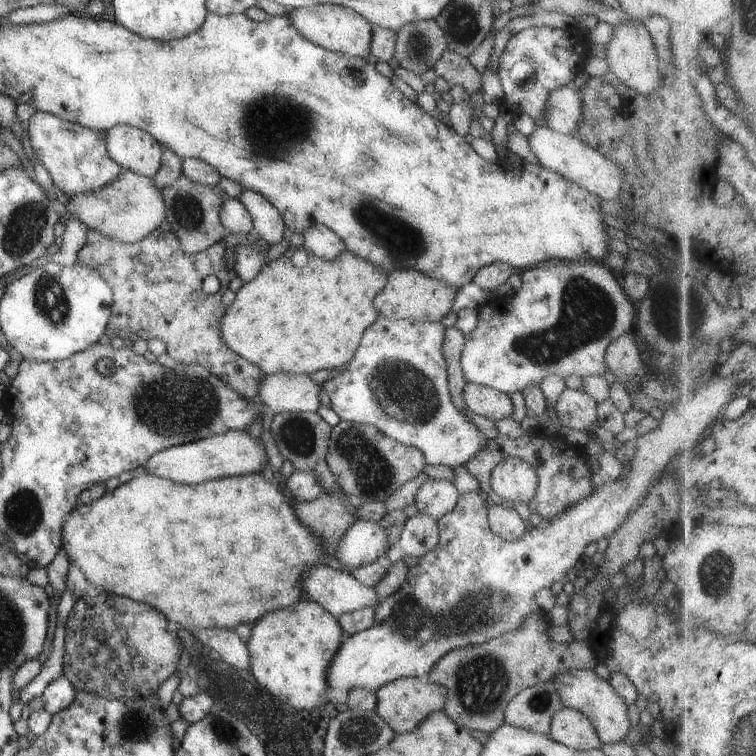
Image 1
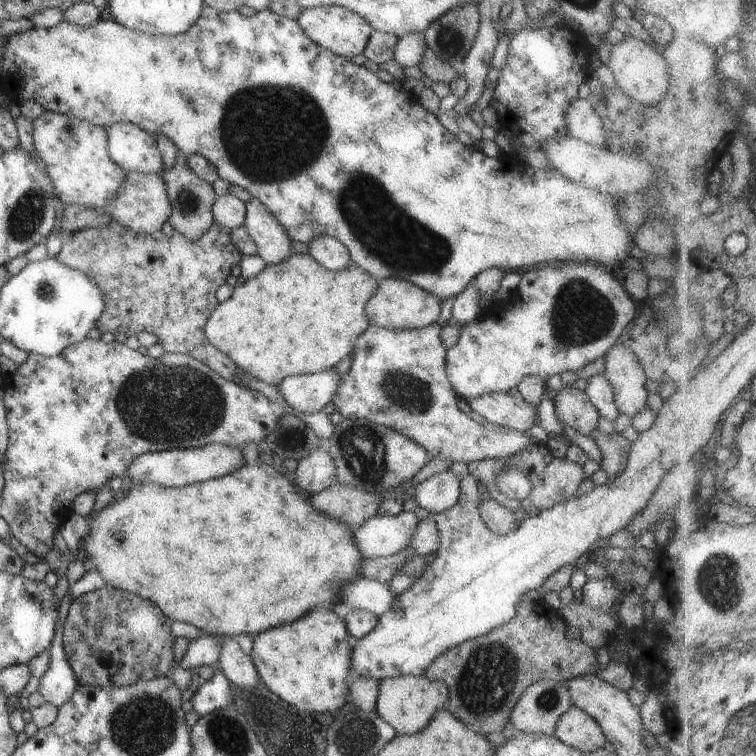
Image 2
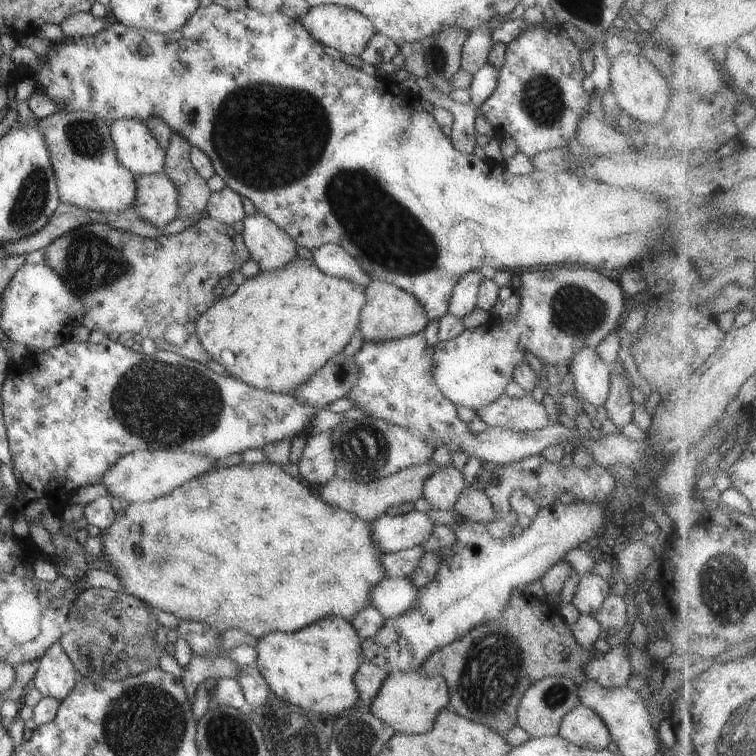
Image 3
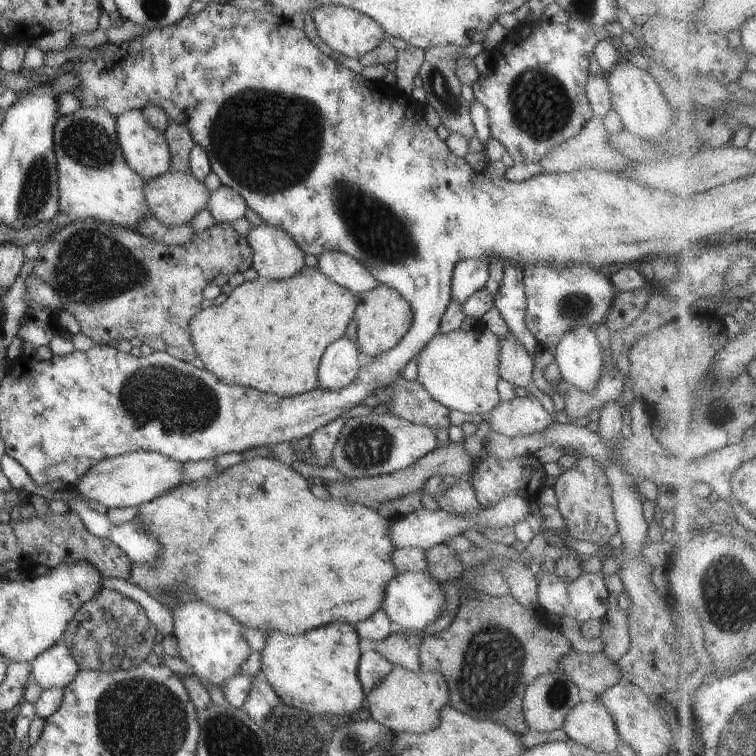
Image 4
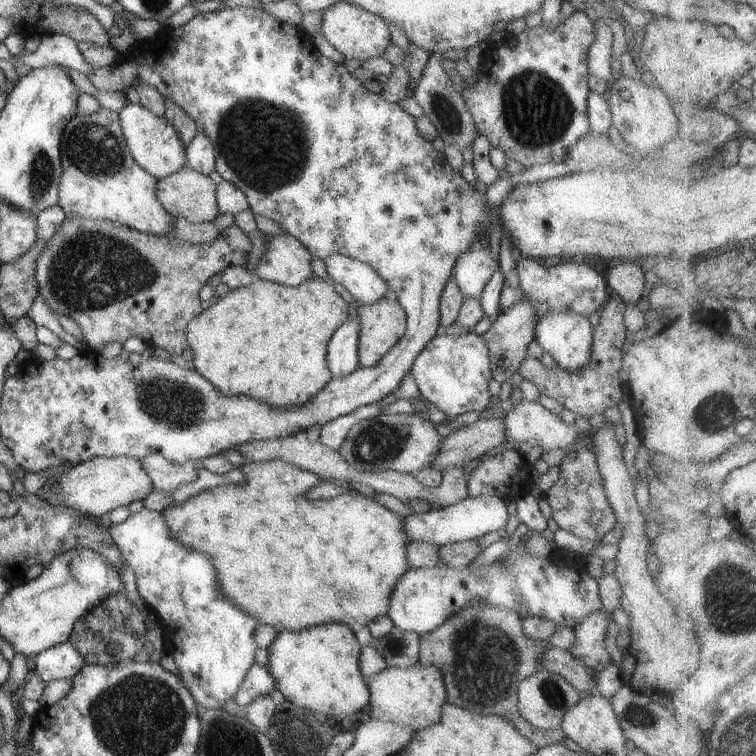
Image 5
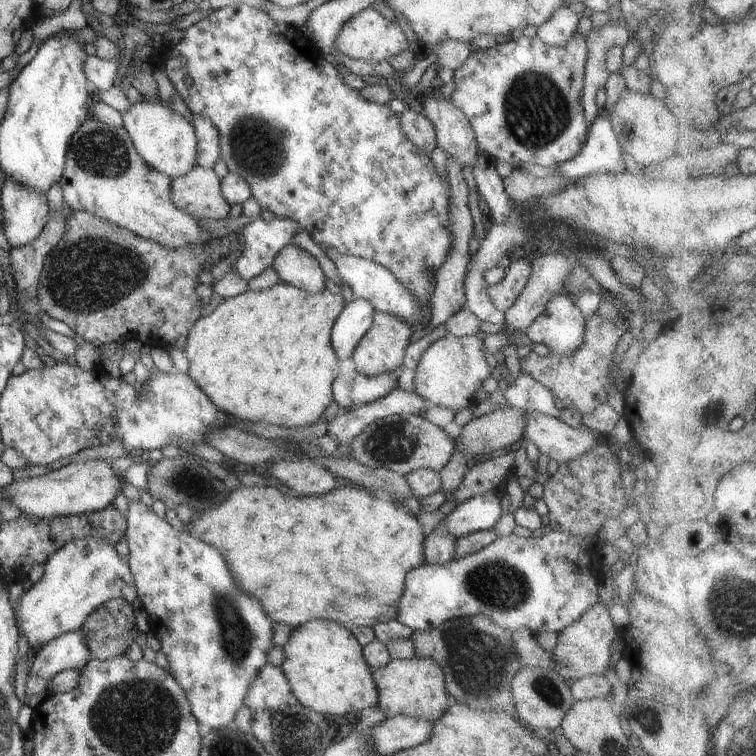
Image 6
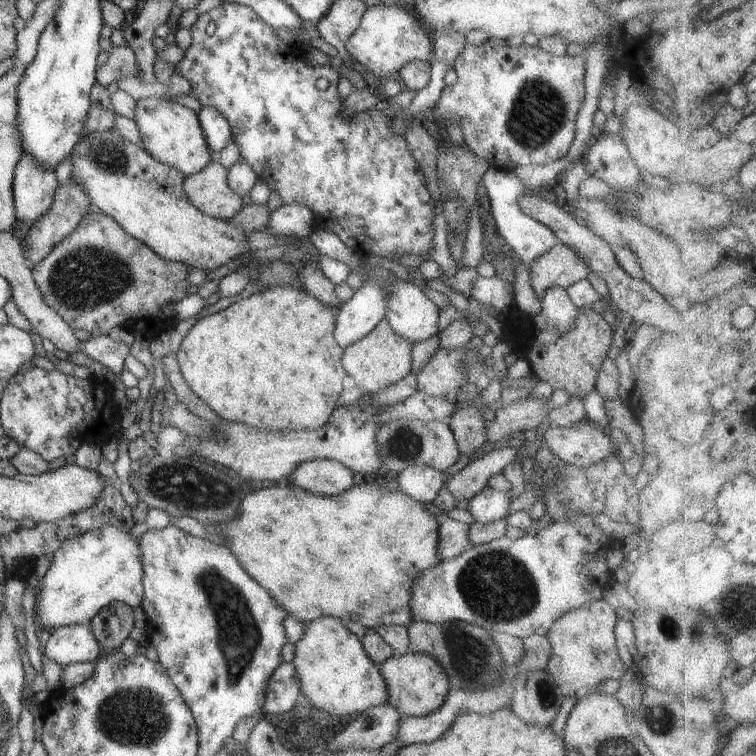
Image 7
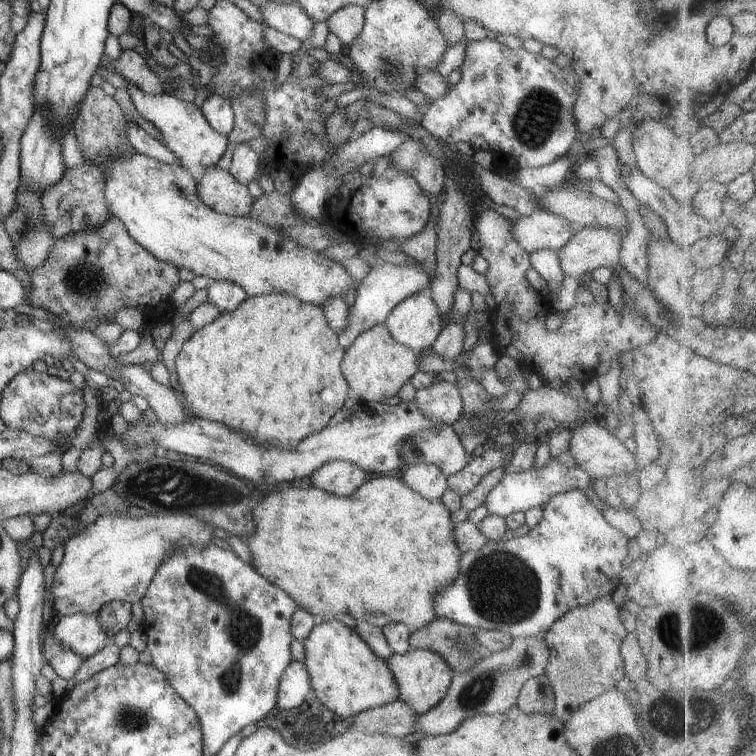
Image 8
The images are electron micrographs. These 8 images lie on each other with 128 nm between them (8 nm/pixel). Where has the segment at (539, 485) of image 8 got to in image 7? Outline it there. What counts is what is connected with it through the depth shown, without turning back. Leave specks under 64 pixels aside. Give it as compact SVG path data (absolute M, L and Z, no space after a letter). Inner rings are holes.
M485 485L467 501L466 510L475 523L482 525L505 518L509 504L507 492Z

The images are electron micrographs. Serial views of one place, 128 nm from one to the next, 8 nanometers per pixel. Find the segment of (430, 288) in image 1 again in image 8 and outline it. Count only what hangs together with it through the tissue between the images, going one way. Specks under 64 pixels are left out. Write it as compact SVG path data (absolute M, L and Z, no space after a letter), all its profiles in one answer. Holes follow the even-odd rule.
M384 322L377 323L350 342L341 359L340 369L350 394L365 402L380 402L382 398L395 395L399 387L415 374L418 369L416 355L410 348L393 340Z

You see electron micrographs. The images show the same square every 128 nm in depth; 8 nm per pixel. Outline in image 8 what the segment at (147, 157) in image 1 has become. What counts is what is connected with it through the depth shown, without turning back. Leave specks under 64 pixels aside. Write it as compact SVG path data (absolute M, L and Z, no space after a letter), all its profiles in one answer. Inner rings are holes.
M131 83L127 92L138 115L157 128L161 135L159 142L176 156L183 168L203 166L206 169L215 166L227 146L228 139L209 126L199 107L167 93L145 94L135 85L131 86Z

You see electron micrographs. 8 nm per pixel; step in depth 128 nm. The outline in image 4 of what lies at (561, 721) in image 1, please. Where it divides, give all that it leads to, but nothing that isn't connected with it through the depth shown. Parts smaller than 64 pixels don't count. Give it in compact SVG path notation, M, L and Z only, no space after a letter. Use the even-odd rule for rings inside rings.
M597 700L579 701L565 715L563 732L577 744L598 753L613 753L621 744L611 715Z

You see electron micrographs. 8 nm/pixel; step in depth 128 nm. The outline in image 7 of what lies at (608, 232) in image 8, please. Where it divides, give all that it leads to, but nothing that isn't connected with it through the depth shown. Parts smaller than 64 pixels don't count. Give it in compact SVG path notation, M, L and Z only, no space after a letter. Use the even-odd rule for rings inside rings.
M559 242L533 259L527 271L537 300L547 289L557 287L565 290L574 282L585 279L590 272L571 247Z

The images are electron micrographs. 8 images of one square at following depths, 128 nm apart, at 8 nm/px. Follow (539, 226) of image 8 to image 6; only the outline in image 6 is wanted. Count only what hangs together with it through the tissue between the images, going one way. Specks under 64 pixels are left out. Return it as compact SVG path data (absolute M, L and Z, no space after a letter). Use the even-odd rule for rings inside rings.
M508 198L508 203L510 204L510 213L507 220L498 223L495 221L487 222L484 237L479 240L476 252L469 257L466 271L464 272L464 307L475 314L480 321L491 322L491 324L502 324L504 312L495 309L495 306L491 304L487 291L484 290L486 284L483 281L482 274L485 269L493 268L500 264L505 257L507 248L522 246L526 242L525 238L530 235L527 226L521 221L519 210L516 209L514 202L511 202Z

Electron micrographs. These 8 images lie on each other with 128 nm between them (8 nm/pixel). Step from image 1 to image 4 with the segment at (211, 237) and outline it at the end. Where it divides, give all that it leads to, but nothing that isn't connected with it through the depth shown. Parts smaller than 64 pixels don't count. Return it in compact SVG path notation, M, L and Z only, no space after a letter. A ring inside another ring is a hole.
M168 119L163 133L170 154L169 171L174 173L189 173L188 158L190 150L195 144L187 127Z

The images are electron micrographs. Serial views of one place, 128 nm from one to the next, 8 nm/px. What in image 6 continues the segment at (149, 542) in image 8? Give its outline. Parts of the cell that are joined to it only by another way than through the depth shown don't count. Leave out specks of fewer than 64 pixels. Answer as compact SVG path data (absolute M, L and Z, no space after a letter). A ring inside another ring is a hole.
M95 537L68 540L61 548L49 555L44 562L41 577L29 589L22 592L15 607L12 608L14 619L17 621L16 629L26 638L28 646L37 650L47 641L63 633L77 631L83 624L84 618L107 599L122 598L132 604L136 597L134 578L128 564L123 561L124 559L117 556L113 545L105 539L99 540Z

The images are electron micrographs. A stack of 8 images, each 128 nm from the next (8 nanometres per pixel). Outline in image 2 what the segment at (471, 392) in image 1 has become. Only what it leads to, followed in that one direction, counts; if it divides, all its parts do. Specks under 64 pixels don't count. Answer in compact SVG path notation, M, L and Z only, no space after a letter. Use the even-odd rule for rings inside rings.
M485 393L467 400L470 412L483 422L495 423L523 432L534 425L535 409L521 396L509 393Z

